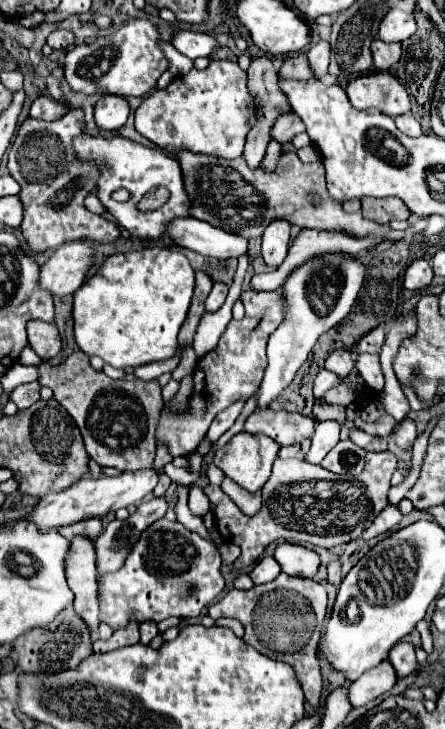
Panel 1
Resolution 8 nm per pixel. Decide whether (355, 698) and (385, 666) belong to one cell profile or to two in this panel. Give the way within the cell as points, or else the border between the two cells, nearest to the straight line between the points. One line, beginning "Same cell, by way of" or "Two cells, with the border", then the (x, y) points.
Same cell, by way of (369, 681)

